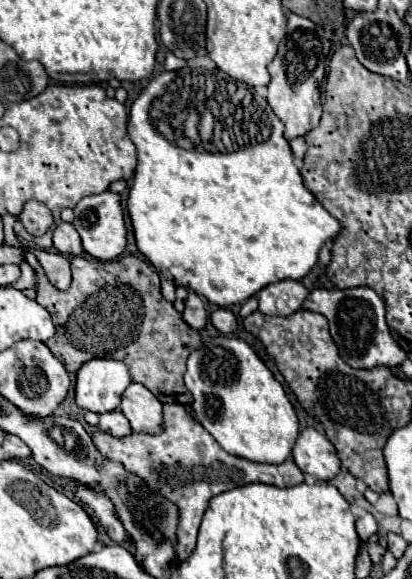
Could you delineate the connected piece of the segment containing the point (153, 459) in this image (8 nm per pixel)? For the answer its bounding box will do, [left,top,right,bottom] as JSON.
[91,402,303,562]

